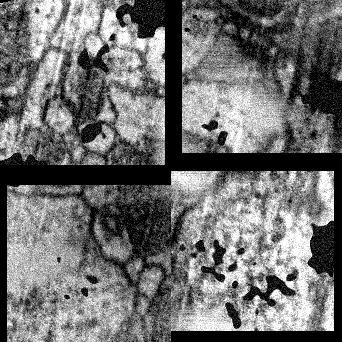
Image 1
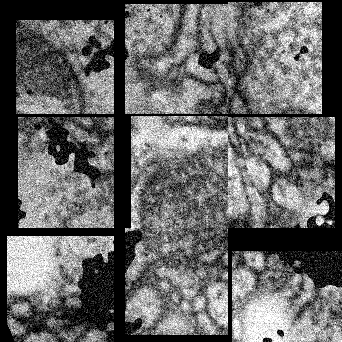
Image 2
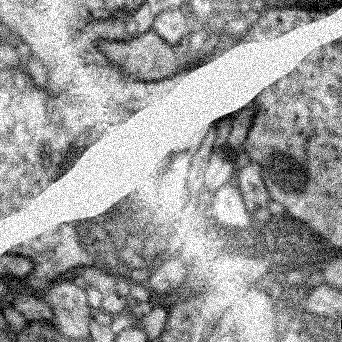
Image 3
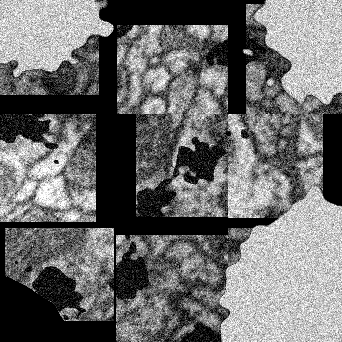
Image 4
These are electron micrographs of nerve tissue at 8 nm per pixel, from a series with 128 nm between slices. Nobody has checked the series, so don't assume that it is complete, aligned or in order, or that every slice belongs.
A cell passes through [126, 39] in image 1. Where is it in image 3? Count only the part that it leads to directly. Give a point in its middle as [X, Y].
[167, 277]

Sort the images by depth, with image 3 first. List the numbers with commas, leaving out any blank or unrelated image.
3, 2, 4, 1

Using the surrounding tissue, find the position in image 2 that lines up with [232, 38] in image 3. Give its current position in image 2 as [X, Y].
[241, 49]

